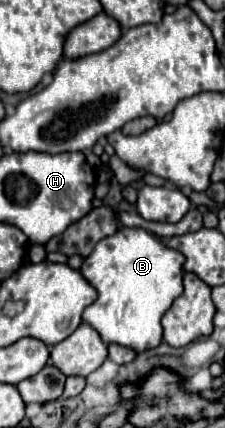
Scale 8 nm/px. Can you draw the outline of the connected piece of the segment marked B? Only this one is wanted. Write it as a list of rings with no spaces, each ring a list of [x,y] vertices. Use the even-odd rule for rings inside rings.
[[[121,226],[113,236],[99,240],[91,260],[85,258],[81,266],[81,274],[99,292],[97,300],[83,312],[85,322],[99,332],[105,344],[117,342],[137,352],[155,348],[161,344],[161,316],[183,292],[183,264],[185,256],[169,248],[157,234]]]

